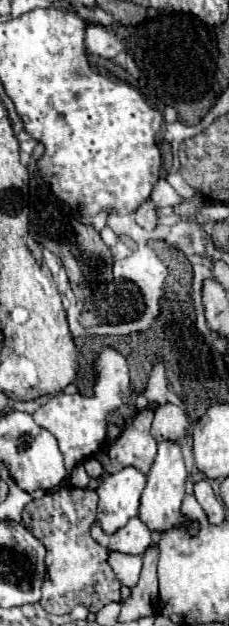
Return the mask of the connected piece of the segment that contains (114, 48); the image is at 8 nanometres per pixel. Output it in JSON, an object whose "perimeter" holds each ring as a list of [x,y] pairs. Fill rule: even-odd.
{"perimeter":[[[88,25],[88,29],[86,29],[86,49],[94,55],[112,59],[124,49],[124,45],[108,29],[104,29],[100,25]]]}

